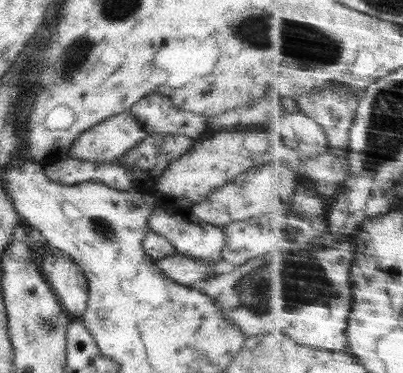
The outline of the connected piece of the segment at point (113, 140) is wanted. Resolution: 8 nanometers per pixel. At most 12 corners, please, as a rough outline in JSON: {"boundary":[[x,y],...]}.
{"boundary":[[128,110],[80,133],[69,156],[123,157],[147,136]]}

